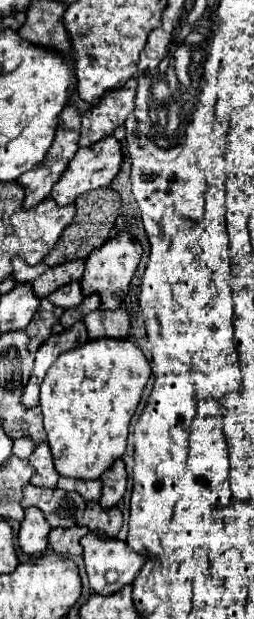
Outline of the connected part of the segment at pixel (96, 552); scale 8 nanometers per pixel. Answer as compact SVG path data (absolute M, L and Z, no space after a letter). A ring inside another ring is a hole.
M88 532L82 538L84 548L84 566L90 580L90 588L96 594L114 594L122 586L132 584L140 568L144 566L144 558L128 548L126 542L118 538L108 538L98 532ZM114 570L118 574L116 582L106 580L106 572Z

